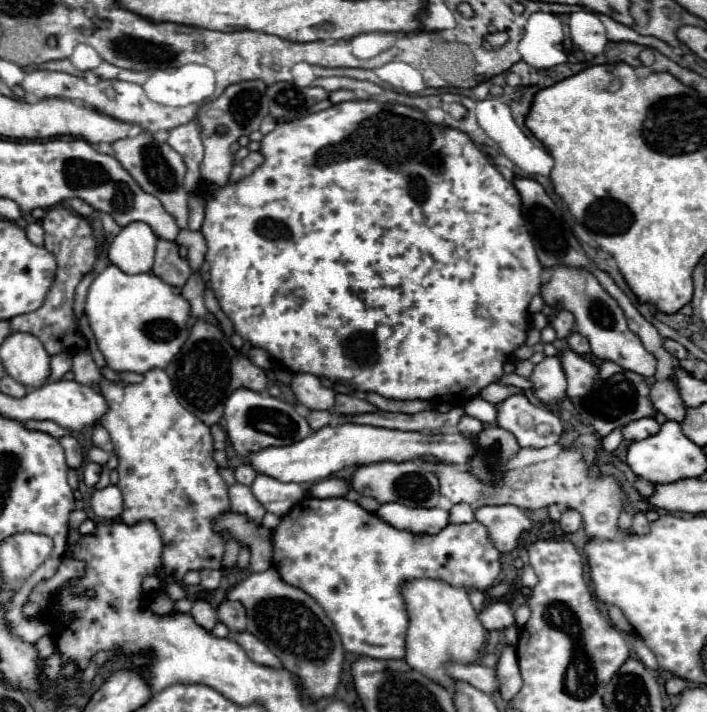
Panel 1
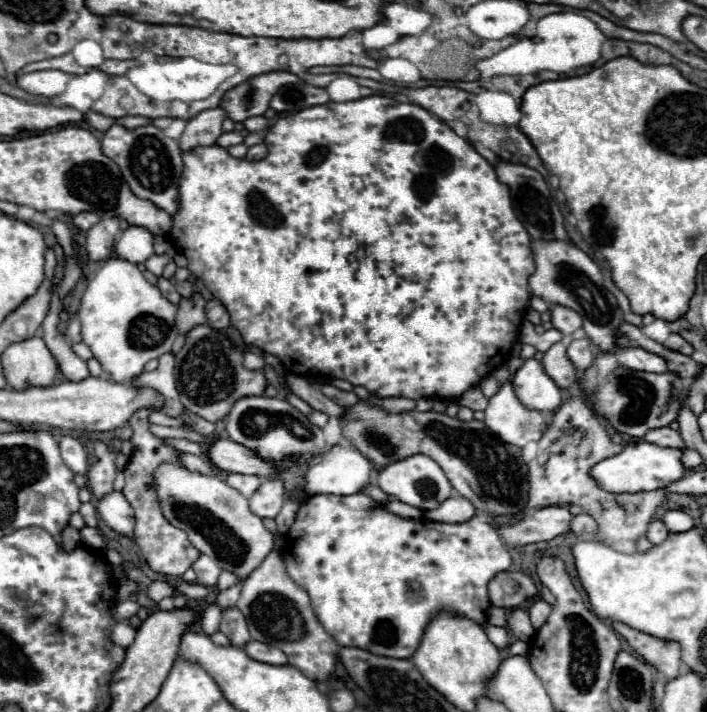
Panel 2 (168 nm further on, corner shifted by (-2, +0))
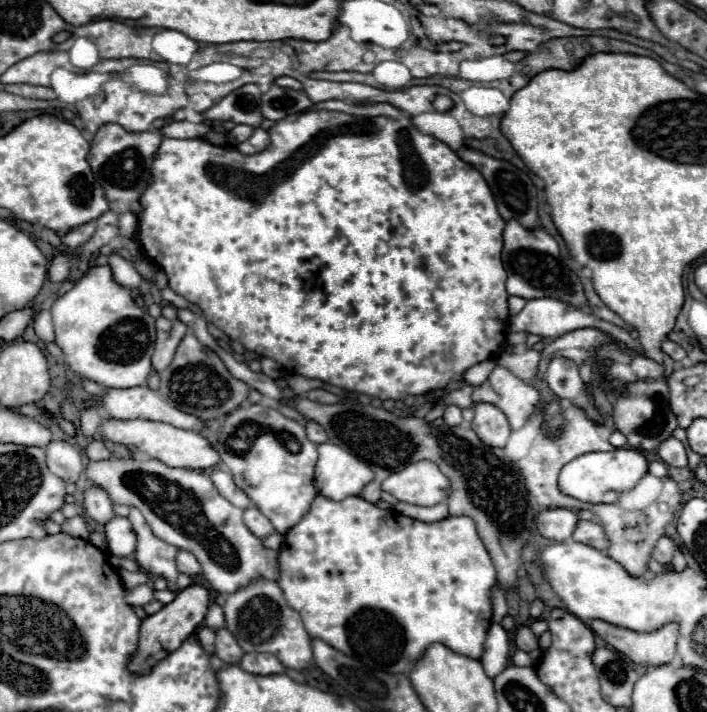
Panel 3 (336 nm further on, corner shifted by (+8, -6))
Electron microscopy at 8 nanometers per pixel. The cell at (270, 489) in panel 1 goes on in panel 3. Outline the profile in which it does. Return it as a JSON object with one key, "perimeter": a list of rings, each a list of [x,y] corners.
{"perimeter":[[[249,506],[243,512],[243,522],[245,526],[257,536],[257,538],[265,538],[269,532],[273,532],[273,524],[269,522],[269,518],[265,518],[257,506]]]}

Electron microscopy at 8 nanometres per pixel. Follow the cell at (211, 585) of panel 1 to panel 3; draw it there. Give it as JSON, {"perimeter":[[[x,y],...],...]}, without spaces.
{"perimeter":[[[181,550],[179,556],[177,556],[177,570],[183,572],[183,574],[187,574],[187,576],[191,576],[191,578],[197,578],[197,576],[203,574],[201,564],[197,562],[197,558],[193,554],[185,552],[185,550]]]}

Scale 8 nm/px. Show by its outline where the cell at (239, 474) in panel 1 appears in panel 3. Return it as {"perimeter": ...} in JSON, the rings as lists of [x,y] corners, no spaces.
{"perimeter":[[[215,468],[213,474],[211,474],[211,480],[213,480],[215,488],[221,492],[221,496],[225,496],[231,504],[237,504],[239,508],[247,508],[251,504],[249,496],[235,484],[235,480],[233,480],[229,470]]]}

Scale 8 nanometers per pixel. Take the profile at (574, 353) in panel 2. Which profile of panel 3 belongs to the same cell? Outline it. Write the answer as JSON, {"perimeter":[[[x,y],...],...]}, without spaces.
{"perimeter":[[[557,358],[557,360],[551,360],[547,372],[545,372],[545,378],[549,382],[549,388],[565,402],[573,402],[573,404],[581,404],[581,408],[585,408],[587,416],[591,420],[597,420],[599,424],[603,422],[599,412],[589,404],[587,400],[587,394],[585,394],[585,384],[579,376],[579,368],[571,362],[571,360],[565,360],[565,358]]]}

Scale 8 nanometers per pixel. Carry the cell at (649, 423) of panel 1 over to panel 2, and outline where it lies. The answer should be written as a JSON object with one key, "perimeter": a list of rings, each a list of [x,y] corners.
{"perimeter":[[[655,428],[655,430],[649,430],[643,436],[643,440],[645,442],[653,442],[657,446],[667,446],[667,448],[683,450],[683,438],[679,438],[679,432],[677,430],[671,430],[671,428]]]}

